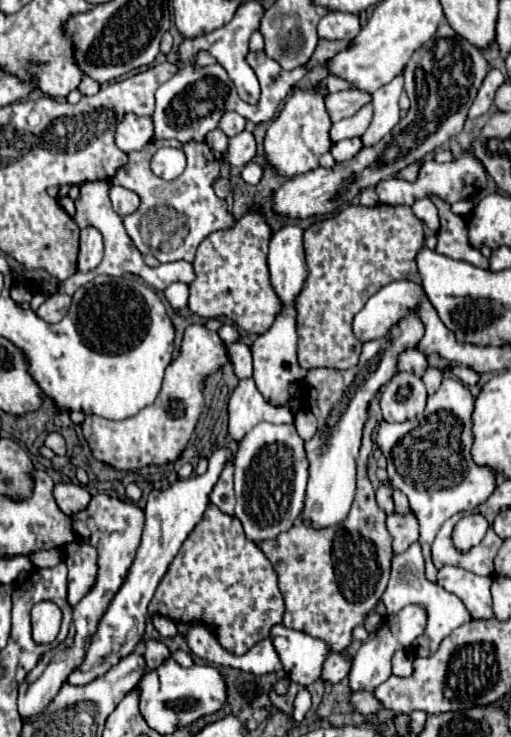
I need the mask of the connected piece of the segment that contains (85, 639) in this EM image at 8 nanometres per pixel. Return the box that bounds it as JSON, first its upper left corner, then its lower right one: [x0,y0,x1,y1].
[18,494,144,720]

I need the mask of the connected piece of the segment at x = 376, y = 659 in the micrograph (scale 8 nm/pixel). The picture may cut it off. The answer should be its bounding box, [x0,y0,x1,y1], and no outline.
[348,604,426,692]

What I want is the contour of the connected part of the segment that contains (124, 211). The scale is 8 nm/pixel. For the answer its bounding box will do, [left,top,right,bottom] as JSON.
[110,186,140,218]

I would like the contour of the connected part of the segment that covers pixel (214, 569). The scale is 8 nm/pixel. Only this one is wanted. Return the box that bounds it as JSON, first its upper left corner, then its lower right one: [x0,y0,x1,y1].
[148,504,286,654]

